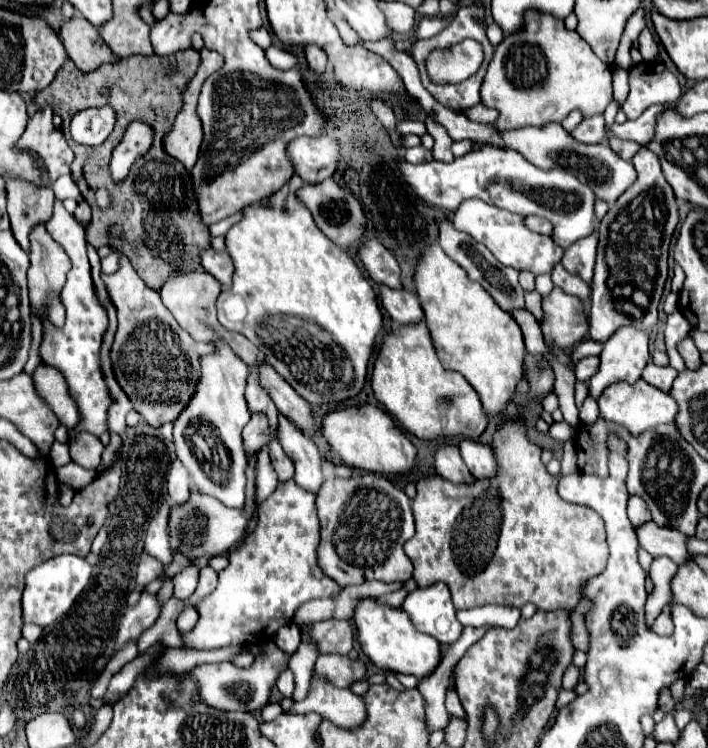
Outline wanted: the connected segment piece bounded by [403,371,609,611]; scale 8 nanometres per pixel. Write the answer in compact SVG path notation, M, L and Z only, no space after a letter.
M523 371L523 379L521 383L517 385L515 389L515 395L511 397L511 405L517 409L515 417L507 417L499 427L497 431L493 433L491 437L491 449L493 449L493 455L495 455L495 461L497 461L497 473L493 477L485 477L485 479L475 479L475 483L471 485L457 485L457 483L451 483L451 481L445 481L441 475L429 475L429 477L421 477L417 481L417 495L411 503L413 507L413 515L415 515L415 535L413 539L409 539L405 543L405 553L407 557L411 559L413 563L413 577L417 581L419 587L425 587L425 585L431 585L431 583L437 583L437 581L443 581L449 585L451 589L451 595L453 595L453 605L455 609L471 609L471 607L479 607L479 605L511 605L511 607L523 607L525 603L535 603L539 609L545 609L545 611L555 611L555 609L573 609L577 607L579 603L579 593L581 593L581 587L583 583L601 573L603 567L605 567L605 561L607 561L607 543L605 543L605 531L603 531L603 521L601 517L589 509L589 507L583 507L583 505L573 505L565 499L561 499L561 495L557 493L557 481L561 477L561 473L557 477L549 475L547 469L545 469L545 463L541 461L541 447L531 443L527 439L527 429L525 429L525 421L521 417L521 407L523 407L523 399L529 397L529 381L525 377L525 371Z

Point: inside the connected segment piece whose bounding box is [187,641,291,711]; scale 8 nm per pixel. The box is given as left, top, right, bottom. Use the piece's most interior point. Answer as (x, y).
(224, 686)

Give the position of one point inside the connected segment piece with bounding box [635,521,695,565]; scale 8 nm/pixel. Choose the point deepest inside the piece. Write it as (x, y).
(657, 540)

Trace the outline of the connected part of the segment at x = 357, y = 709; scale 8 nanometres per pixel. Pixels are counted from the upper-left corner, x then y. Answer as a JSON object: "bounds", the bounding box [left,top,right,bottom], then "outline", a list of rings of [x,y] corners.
{"bounds":[295,679,365,729],"outline":[[[313,679],[305,701],[295,703],[295,713],[317,711],[341,729],[359,729],[365,723],[365,701],[351,689],[337,689],[327,681]]]}

